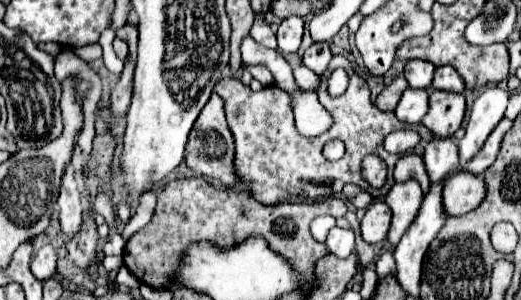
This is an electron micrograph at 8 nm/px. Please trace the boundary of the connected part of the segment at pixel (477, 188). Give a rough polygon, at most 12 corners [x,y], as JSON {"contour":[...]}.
{"contour":[[454,173],[444,181],[446,215],[464,215],[484,199],[484,179]]}

